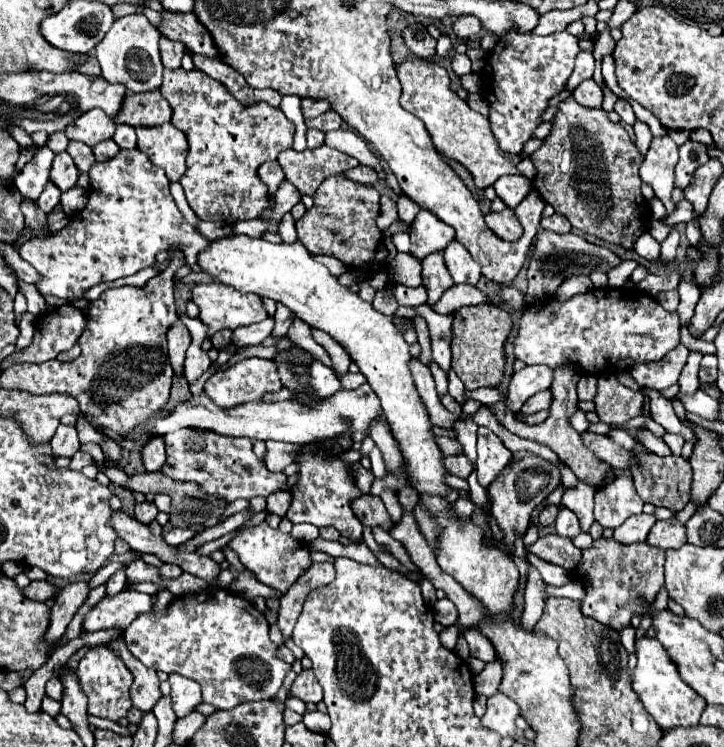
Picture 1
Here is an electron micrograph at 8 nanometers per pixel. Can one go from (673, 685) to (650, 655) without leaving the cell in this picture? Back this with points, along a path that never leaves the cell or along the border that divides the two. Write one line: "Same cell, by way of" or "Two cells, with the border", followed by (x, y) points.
Same cell, by way of (660, 680)

